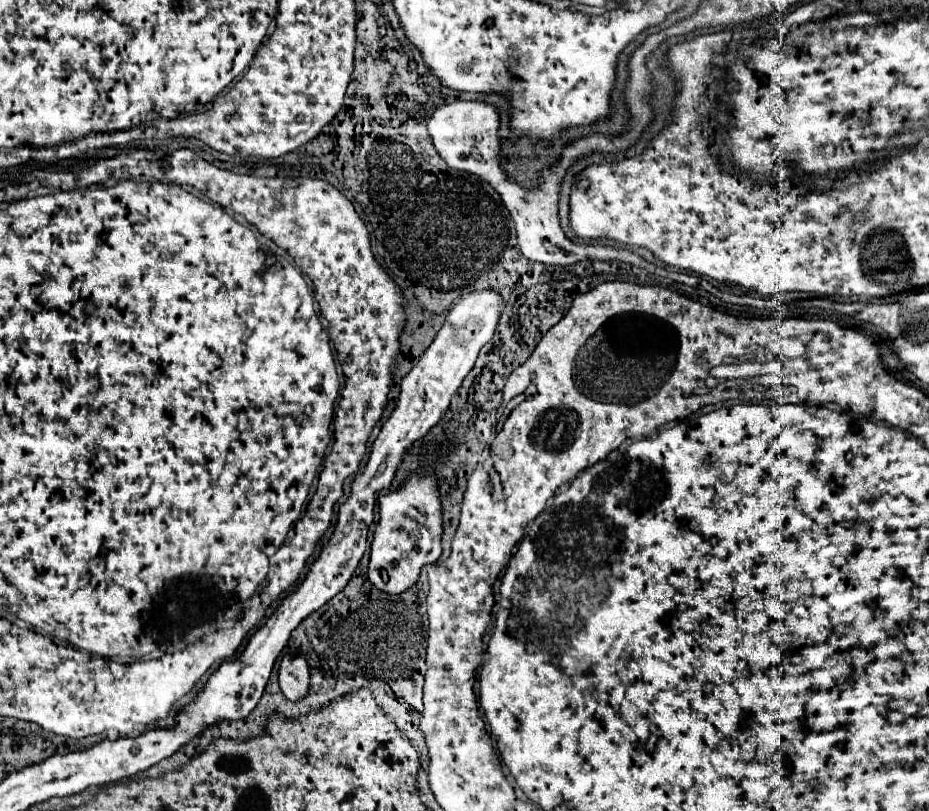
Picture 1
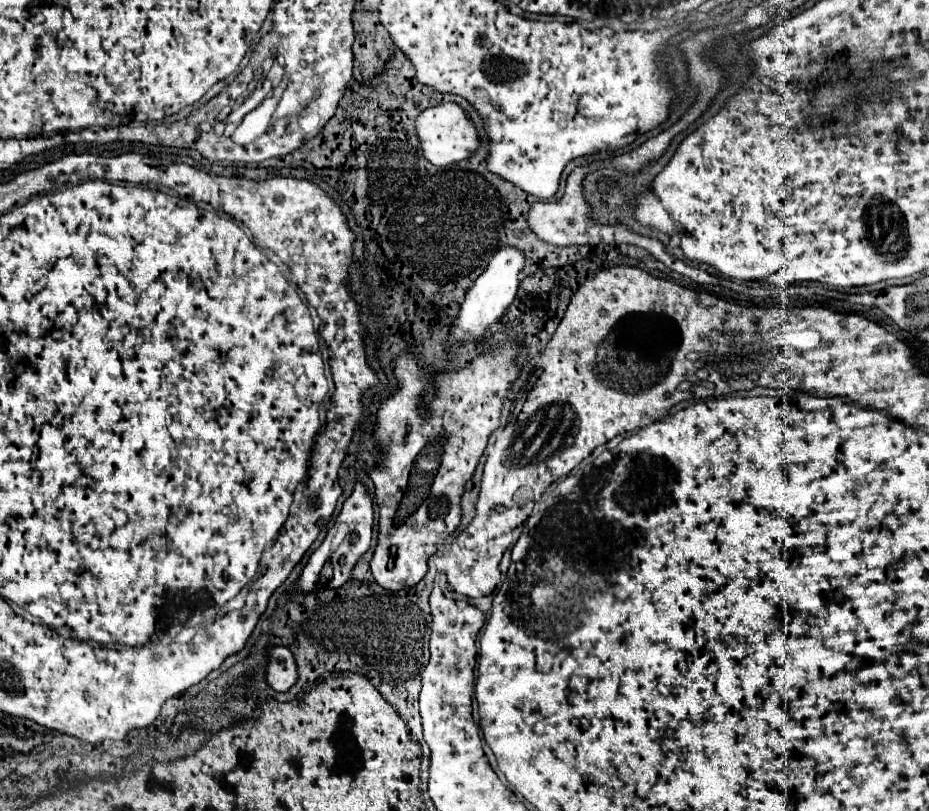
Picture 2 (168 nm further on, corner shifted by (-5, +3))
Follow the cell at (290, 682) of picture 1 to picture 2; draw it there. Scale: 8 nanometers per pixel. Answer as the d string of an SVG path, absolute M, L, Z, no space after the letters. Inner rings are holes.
M270 647L268 649L268 665L266 665L266 681L268 685L278 691L284 693L288 691L294 683L296 683L296 663L294 657L290 653L290 649L286 647Z

